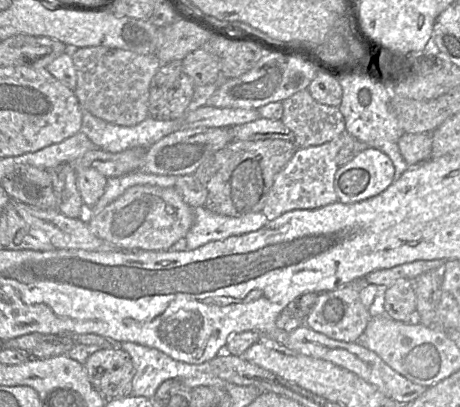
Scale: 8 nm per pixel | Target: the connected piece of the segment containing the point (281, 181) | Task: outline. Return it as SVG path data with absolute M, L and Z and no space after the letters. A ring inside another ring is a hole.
M345 131L322 145L297 148L290 161L276 176L269 192L262 210L268 220L272 221L288 211L313 210L337 202L334 178L339 167L336 164L336 156L342 147L352 143L353 140L355 138Z

